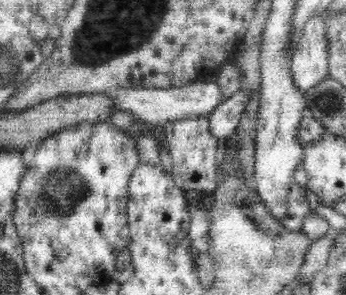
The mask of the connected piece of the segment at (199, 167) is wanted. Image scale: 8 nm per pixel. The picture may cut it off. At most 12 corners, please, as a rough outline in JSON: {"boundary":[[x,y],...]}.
{"boundary":[[209,114],[162,125],[172,176],[184,191],[219,184],[221,140]]}

